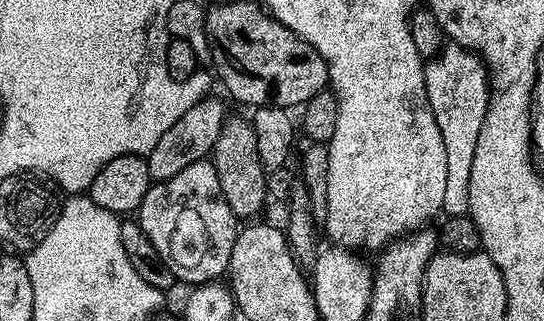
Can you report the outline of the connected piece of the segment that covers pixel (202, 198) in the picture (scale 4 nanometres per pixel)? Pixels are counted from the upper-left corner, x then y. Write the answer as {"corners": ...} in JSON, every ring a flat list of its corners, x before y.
{"corners":[[210,159,193,162,173,178,152,183,137,209,137,219,149,242,157,246,157,254,165,258,165,266,173,270,176,281,184,280,188,286,208,284,230,269,237,217,222,194]]}

